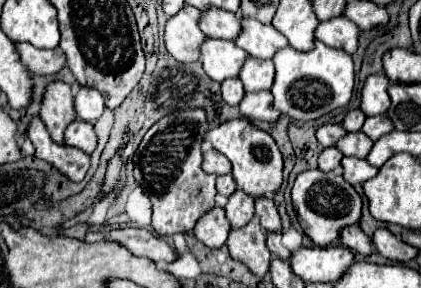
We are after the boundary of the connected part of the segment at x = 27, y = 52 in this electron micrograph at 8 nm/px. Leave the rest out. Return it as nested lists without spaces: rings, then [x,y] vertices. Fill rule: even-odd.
[[[17,43],[23,65],[37,75],[57,75],[65,65],[65,55],[55,55],[49,49],[37,49],[29,43]]]

